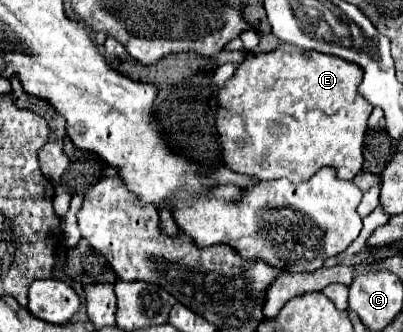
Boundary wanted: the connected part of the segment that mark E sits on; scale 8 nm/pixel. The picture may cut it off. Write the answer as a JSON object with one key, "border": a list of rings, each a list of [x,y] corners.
{"border":[[[281,44],[277,50],[243,58],[233,78],[229,78],[217,94],[215,124],[225,166],[255,182],[277,178],[305,182],[323,166],[335,168],[339,180],[353,180],[363,166],[361,148],[367,118],[373,110],[373,106],[357,92],[359,82],[359,66],[321,52],[301,52],[293,44]]]}

